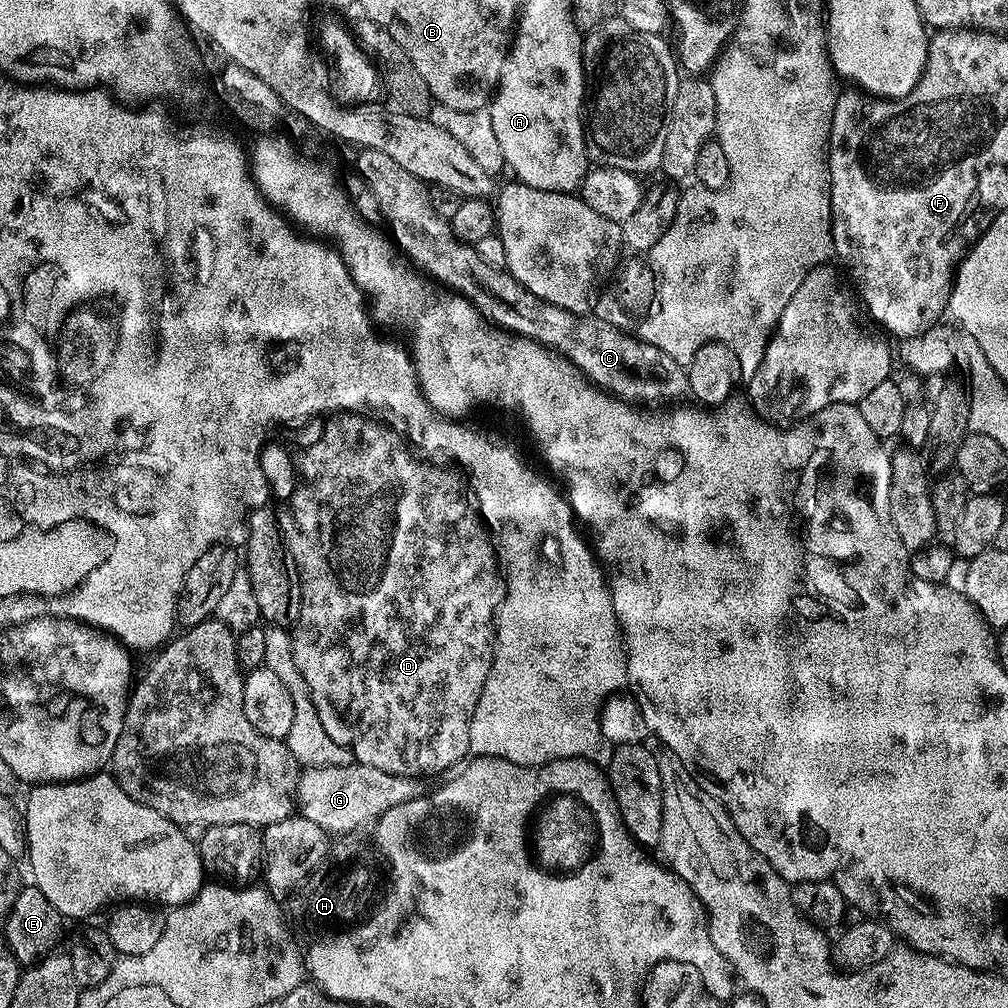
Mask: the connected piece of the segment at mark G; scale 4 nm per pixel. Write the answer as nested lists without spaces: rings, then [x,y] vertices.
[[[350,763],[342,766],[326,766],[325,768],[305,767],[296,777],[294,789],[294,804],[299,815],[310,818],[310,822],[318,822],[322,830],[329,834],[355,833],[355,828],[367,829],[373,822],[379,820],[386,810],[404,804],[405,801],[421,795],[421,781],[410,776],[390,776],[372,766]]]

